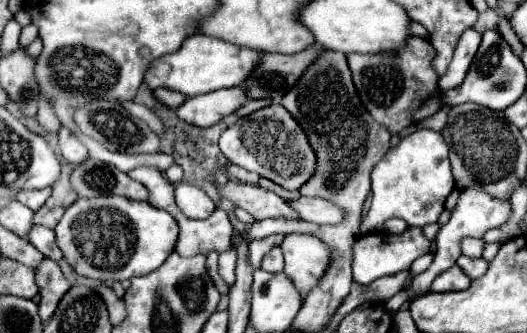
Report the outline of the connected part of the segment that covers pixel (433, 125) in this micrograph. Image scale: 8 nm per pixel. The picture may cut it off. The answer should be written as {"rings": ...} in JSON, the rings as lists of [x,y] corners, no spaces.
{"rings":[[[442,107],[434,117],[430,119],[424,119],[422,123],[416,123],[414,129],[422,129],[422,127],[430,127],[430,129],[436,129],[436,131],[442,131],[446,127],[446,119],[448,119],[448,111],[452,107]]]}

